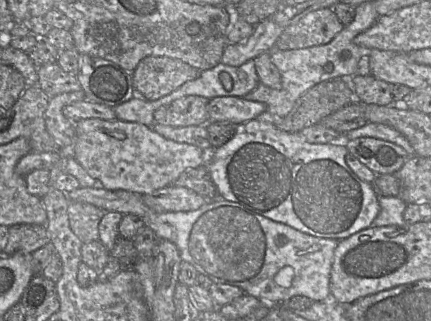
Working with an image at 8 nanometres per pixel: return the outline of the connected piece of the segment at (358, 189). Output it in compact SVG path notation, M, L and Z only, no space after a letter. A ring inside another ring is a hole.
M264 117L239 125L238 133L235 137L224 146L216 148L213 159L206 166L223 199L241 204L270 220L286 224L300 232L320 238L344 240L361 230L371 227L380 212L379 195L376 193L373 184L361 180L347 165L346 156L348 153L346 143L312 144L307 142L301 133L283 131L274 121L270 120L269 117Z

